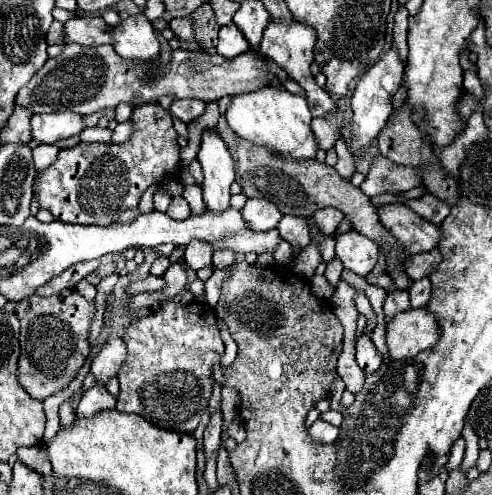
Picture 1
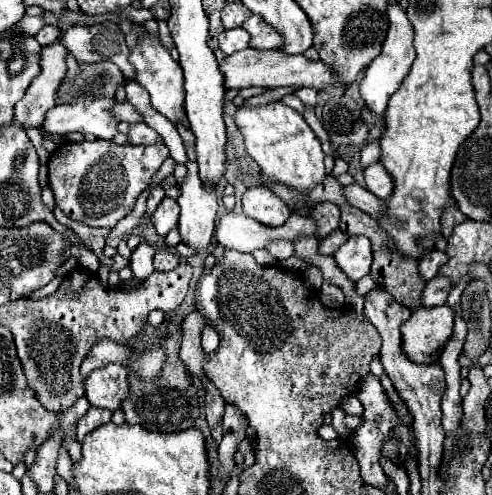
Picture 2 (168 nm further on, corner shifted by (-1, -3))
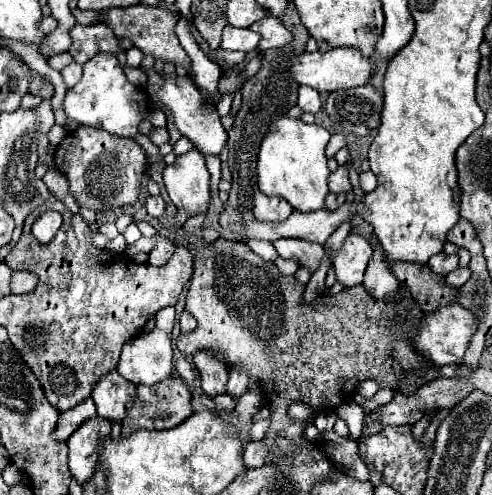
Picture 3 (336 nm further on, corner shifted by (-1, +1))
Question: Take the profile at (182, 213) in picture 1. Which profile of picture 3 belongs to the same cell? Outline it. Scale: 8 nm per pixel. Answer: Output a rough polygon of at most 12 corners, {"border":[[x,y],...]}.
{"border":[[149,196],[145,208],[149,216],[159,218],[165,212],[161,196]]}

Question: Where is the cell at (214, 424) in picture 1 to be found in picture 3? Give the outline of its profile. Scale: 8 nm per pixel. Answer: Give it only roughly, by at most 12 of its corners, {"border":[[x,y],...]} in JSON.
{"border":[[199,350],[193,364],[209,396],[225,392],[229,368],[211,350]]}

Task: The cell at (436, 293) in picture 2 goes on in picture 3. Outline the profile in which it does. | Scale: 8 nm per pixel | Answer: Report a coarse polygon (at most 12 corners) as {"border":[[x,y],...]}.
{"border":[[457,268],[445,278],[449,286],[459,288],[469,280],[469,268]]}

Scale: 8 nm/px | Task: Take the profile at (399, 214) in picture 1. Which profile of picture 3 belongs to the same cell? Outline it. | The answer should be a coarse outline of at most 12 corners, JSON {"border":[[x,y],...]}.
{"border":[[339,166],[329,176],[331,192],[349,192],[347,166]]}

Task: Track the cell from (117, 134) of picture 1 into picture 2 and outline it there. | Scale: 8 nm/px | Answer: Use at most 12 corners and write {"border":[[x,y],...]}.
{"border":[[145,122],[131,124],[131,144],[153,144],[159,134]]}

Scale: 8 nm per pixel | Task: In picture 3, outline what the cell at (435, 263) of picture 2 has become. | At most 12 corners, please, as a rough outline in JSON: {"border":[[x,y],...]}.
{"border":[[435,254],[429,268],[447,276],[459,266],[457,254]]}

